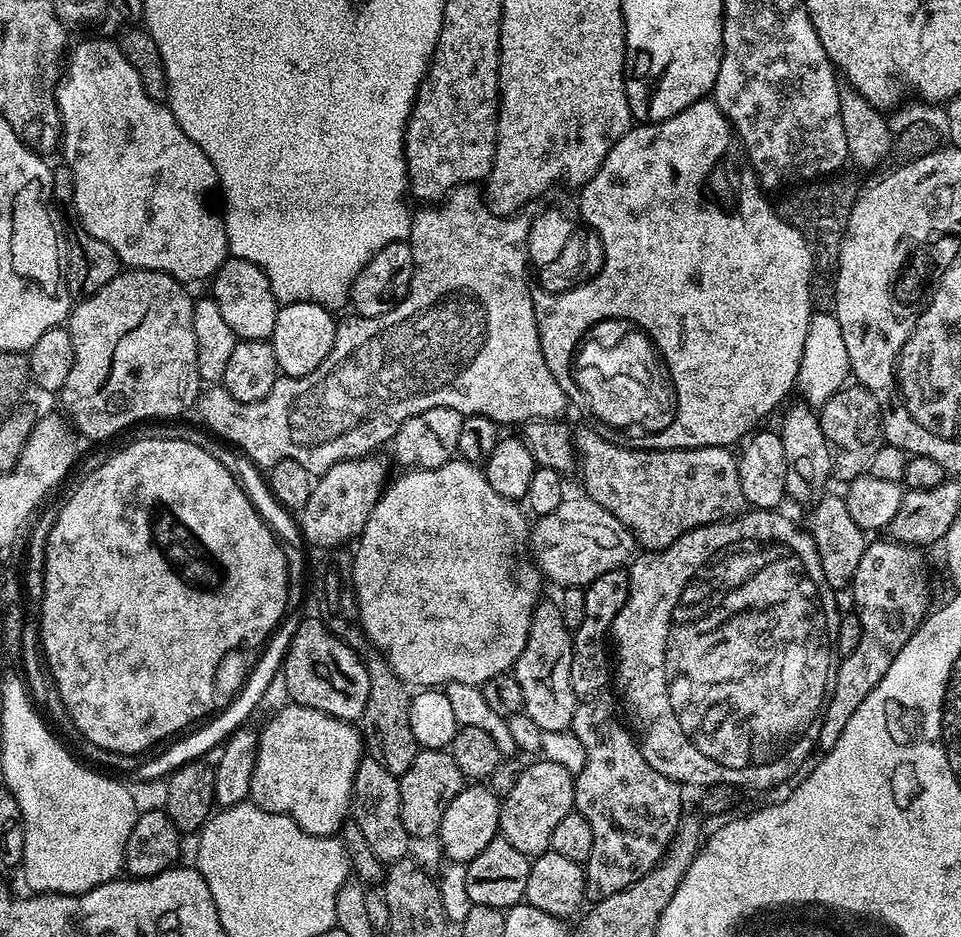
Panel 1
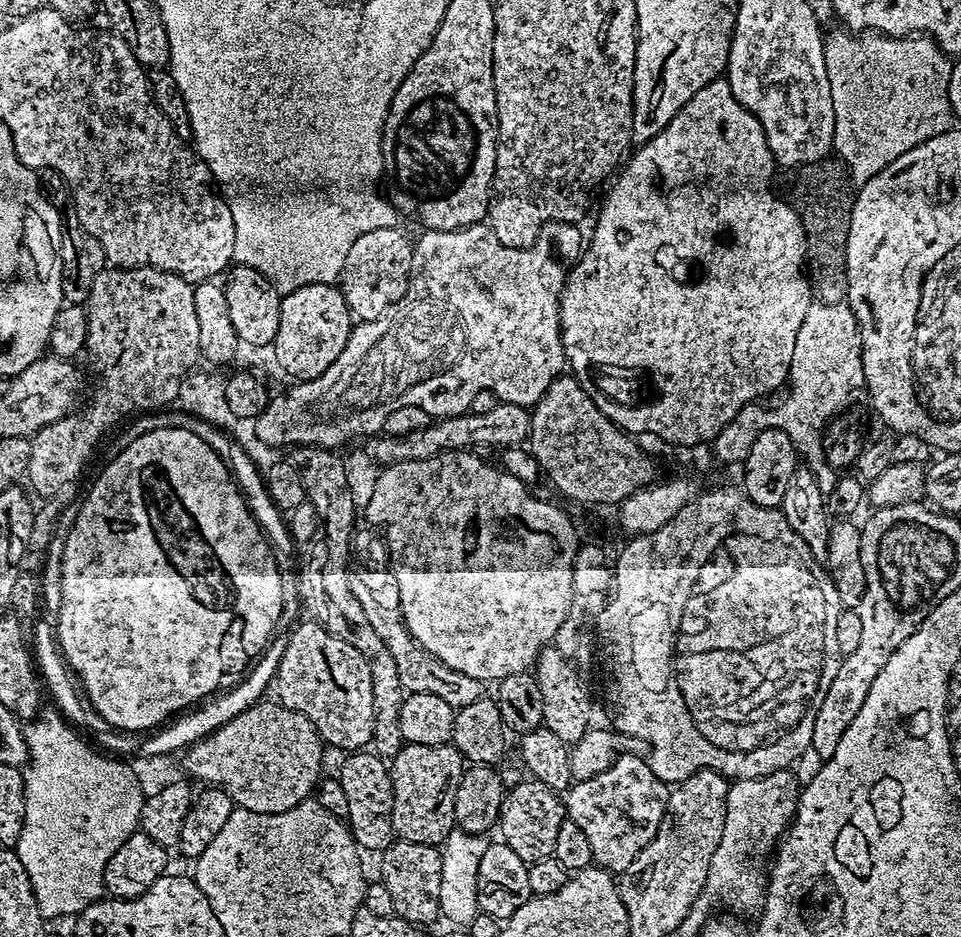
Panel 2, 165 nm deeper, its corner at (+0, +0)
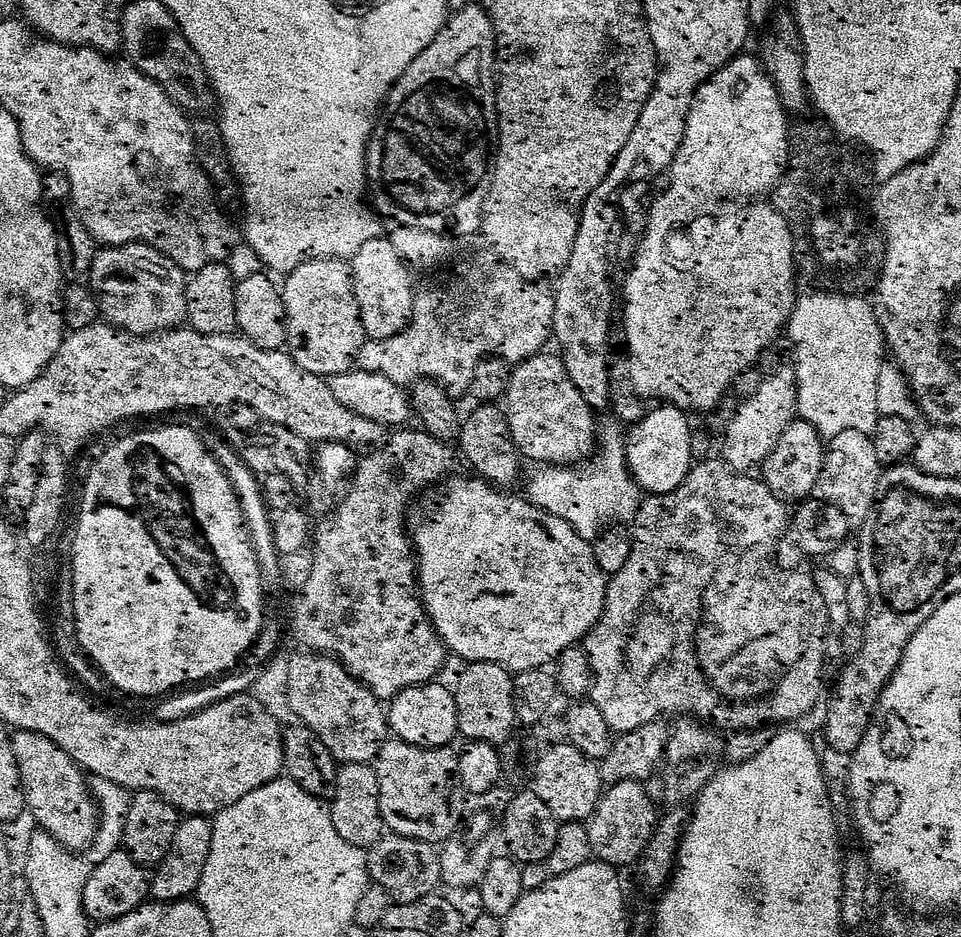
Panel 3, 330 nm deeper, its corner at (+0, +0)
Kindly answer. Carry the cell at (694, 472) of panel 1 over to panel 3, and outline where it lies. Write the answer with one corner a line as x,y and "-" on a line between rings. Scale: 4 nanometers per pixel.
541,350
535,356
519,361
511,369
507,378
507,391
502,397
502,409
507,420
508,437
525,461
540,460
536,462
548,466
576,466
587,461
597,451
597,413
588,405
578,386
570,382
563,359
559,355
551,356
548,350

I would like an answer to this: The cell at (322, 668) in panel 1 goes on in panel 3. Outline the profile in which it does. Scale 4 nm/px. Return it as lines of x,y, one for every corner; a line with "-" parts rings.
300,650
297,656
288,656
289,669
287,671
288,695
287,711
292,711
297,721
313,731
326,746
337,762
346,764
367,764
375,761
378,750
384,745
389,735
388,717
385,705
364,683
357,680
335,656

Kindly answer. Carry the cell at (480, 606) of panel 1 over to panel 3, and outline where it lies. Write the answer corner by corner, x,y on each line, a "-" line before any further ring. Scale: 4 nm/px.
454,476
447,481
449,484
436,497
426,497
421,502
420,508
414,509
415,507
413,507
406,516
406,528
410,533
416,557
418,595
424,606
424,613
428,615
428,620
432,623
434,631
440,636
445,649
451,655
453,652
454,655
461,656
461,661
494,660
516,674
526,672
531,668
544,668
551,665
563,648
568,648
587,637
588,631
596,625
596,619
604,609
606,575
595,560
593,545
589,541
583,540
574,530
574,526
570,526
570,522
542,510
523,495
520,495
521,497
511,496
511,491
497,487
485,479
467,480
464,476

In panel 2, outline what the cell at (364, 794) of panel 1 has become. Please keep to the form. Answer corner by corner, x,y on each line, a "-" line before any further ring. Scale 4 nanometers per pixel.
357,750
343,757
338,773
339,782
346,792
349,816
346,823
353,840
365,853
382,854
392,845
394,830
394,790
392,773
385,757
377,756
372,750

